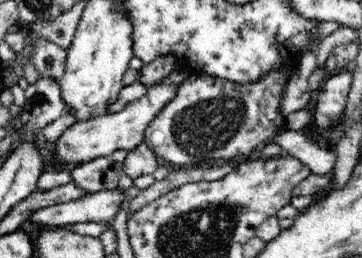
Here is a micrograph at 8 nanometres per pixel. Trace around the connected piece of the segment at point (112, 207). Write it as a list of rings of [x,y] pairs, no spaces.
[[[134,185],[126,190],[119,188],[101,190],[72,202],[68,201],[40,209],[40,211],[32,214],[30,219],[34,223],[45,226],[45,229],[76,223],[100,223],[110,226],[116,214],[121,211],[123,202],[136,199],[140,191]]]

